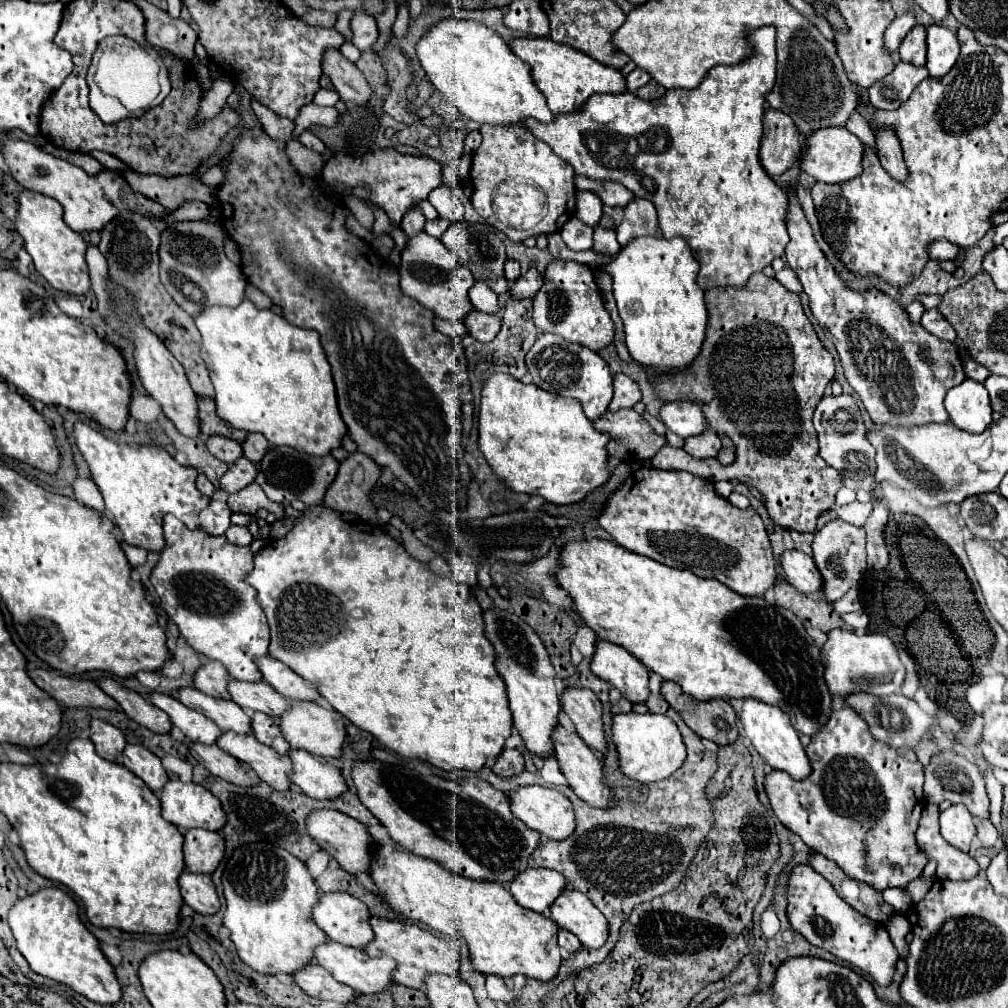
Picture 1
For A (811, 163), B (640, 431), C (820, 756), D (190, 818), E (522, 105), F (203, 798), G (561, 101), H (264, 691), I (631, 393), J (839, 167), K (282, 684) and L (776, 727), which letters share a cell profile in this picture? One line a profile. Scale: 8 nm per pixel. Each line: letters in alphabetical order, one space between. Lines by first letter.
A J
B
C
D F
E
G
H
I
K
L

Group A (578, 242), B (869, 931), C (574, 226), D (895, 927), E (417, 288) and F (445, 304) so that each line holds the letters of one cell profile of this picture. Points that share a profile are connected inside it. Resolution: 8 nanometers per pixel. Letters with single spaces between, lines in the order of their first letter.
A C
B
D
E F

